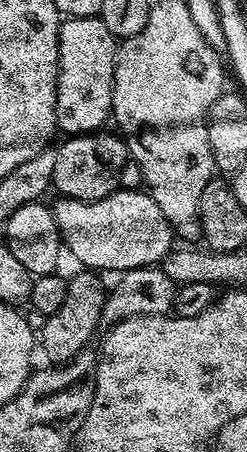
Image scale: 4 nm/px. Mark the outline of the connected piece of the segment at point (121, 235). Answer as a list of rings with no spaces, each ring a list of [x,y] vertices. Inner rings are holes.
[[[118,189],[95,201],[64,197],[56,201],[52,209],[62,244],[79,257],[85,269],[94,273],[103,270],[124,273],[137,267],[152,267],[160,264],[175,246],[173,226],[163,217],[163,209],[155,205],[148,190]]]

